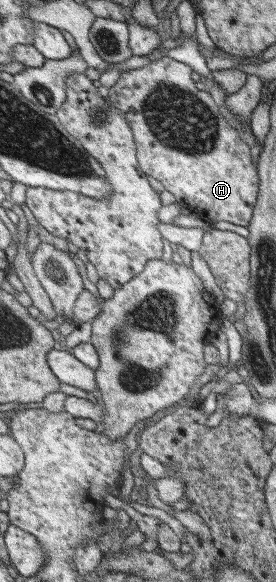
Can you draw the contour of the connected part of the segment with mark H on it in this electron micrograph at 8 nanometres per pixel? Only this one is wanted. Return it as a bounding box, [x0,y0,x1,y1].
[25,56,257,289]

